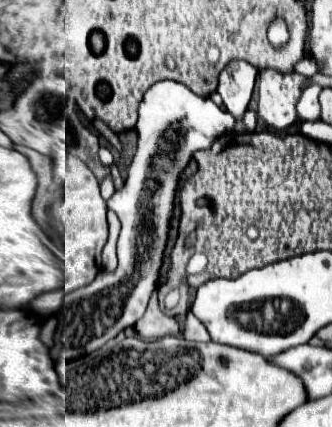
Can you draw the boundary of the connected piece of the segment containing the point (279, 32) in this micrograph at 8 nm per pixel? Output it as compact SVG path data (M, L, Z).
M275 17L267 29L267 37L269 37L269 43L275 45L275 47L283 47L287 41L289 41L289 29L287 29L287 23L283 17Z

